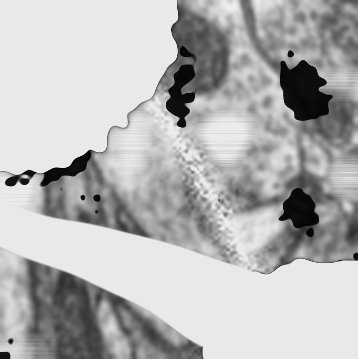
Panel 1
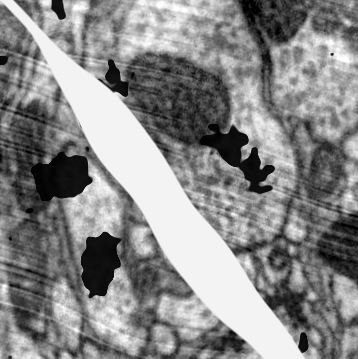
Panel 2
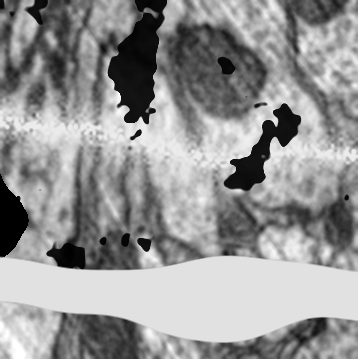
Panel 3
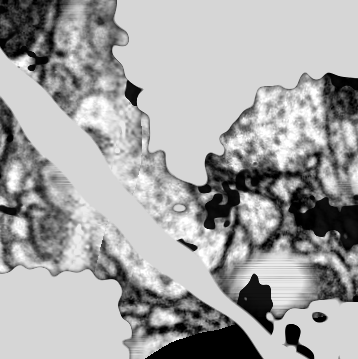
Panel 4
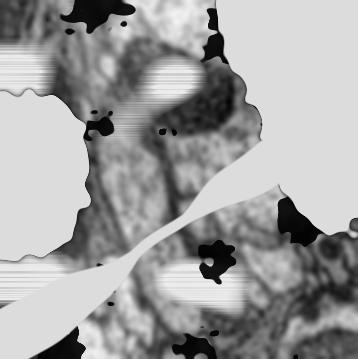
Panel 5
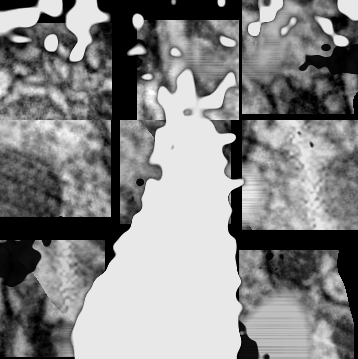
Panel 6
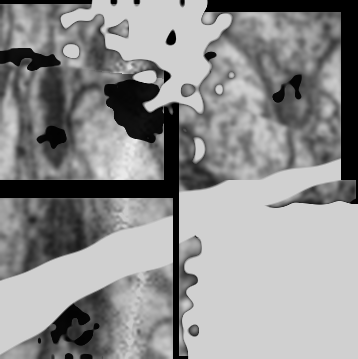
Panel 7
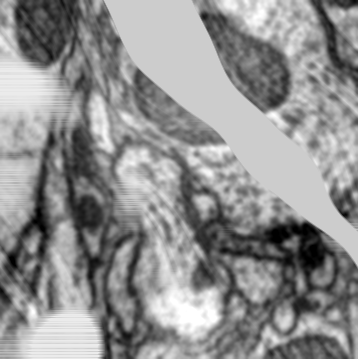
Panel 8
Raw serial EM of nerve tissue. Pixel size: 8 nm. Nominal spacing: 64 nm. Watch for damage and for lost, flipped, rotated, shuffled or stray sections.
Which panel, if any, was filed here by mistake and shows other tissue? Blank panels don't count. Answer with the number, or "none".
none

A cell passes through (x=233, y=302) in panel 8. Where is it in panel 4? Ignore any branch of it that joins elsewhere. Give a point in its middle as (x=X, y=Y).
(x=238, y=253)

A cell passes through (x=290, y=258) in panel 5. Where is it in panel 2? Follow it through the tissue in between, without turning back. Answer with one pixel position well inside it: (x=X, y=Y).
(x=195, y=315)

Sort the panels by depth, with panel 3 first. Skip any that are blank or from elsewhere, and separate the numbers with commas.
3, 1, 7, 2, 5, 8, 6, 4

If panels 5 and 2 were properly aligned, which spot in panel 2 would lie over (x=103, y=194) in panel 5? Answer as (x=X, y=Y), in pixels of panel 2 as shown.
(x=63, y=220)

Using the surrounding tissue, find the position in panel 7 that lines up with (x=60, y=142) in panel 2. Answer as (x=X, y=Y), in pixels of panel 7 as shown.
(x=83, y=94)

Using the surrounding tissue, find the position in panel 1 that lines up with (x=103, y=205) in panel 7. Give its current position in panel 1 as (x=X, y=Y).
(x=128, y=219)

